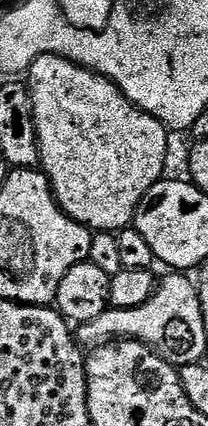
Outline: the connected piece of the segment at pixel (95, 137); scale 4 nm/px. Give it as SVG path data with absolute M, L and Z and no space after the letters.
M44 54L34 60L26 71L26 85L32 92L42 170L52 183L57 204L75 222L81 222L93 232L119 232L131 227L138 204L148 189L165 177L170 137L168 127L145 110L139 110L116 83L61 54Z

